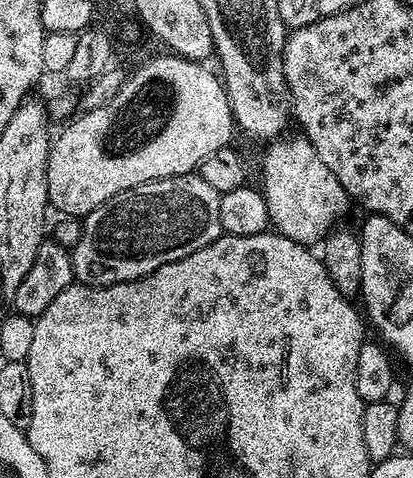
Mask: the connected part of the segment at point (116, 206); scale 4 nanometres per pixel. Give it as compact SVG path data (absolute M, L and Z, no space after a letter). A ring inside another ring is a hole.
M196 172L150 180L110 196L110 200L83 215L82 236L70 250L75 281L86 286L133 282L162 268L162 264L182 260L182 256L206 248L222 233L218 216L220 196Z

